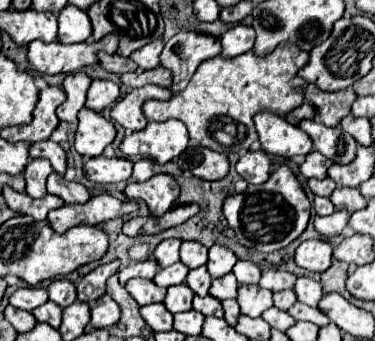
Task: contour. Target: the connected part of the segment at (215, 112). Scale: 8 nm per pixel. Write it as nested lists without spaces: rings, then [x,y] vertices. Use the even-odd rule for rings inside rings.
[[[281,44],[279,48],[275,48],[271,54],[267,56],[257,56],[255,52],[245,52],[237,58],[211,58],[205,60],[203,64],[199,64],[199,68],[195,70],[191,82],[187,84],[187,88],[179,94],[173,94],[171,100],[161,102],[161,100],[147,100],[143,104],[143,114],[147,116],[147,120],[169,120],[169,118],[177,118],[181,120],[187,130],[189,130],[189,138],[191,142],[211,148],[215,152],[239,152],[239,150],[249,150],[251,142],[257,140],[257,132],[253,126],[253,116],[257,112],[275,112],[279,116],[289,114],[293,108],[303,104],[303,80],[297,76],[297,70],[303,68],[309,62],[309,54],[303,52],[301,48],[297,48],[295,44]]]

